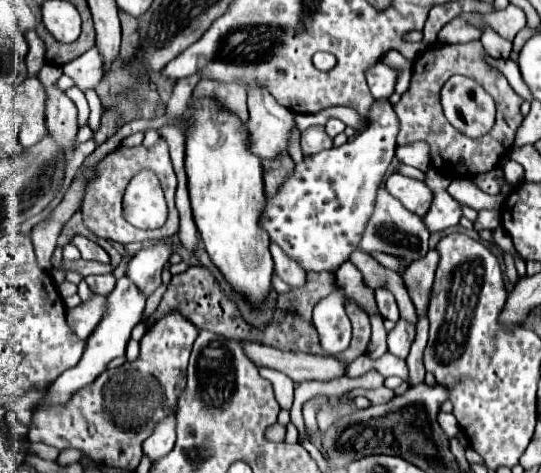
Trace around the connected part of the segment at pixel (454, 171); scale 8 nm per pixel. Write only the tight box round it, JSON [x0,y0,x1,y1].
[397,41,523,179]

